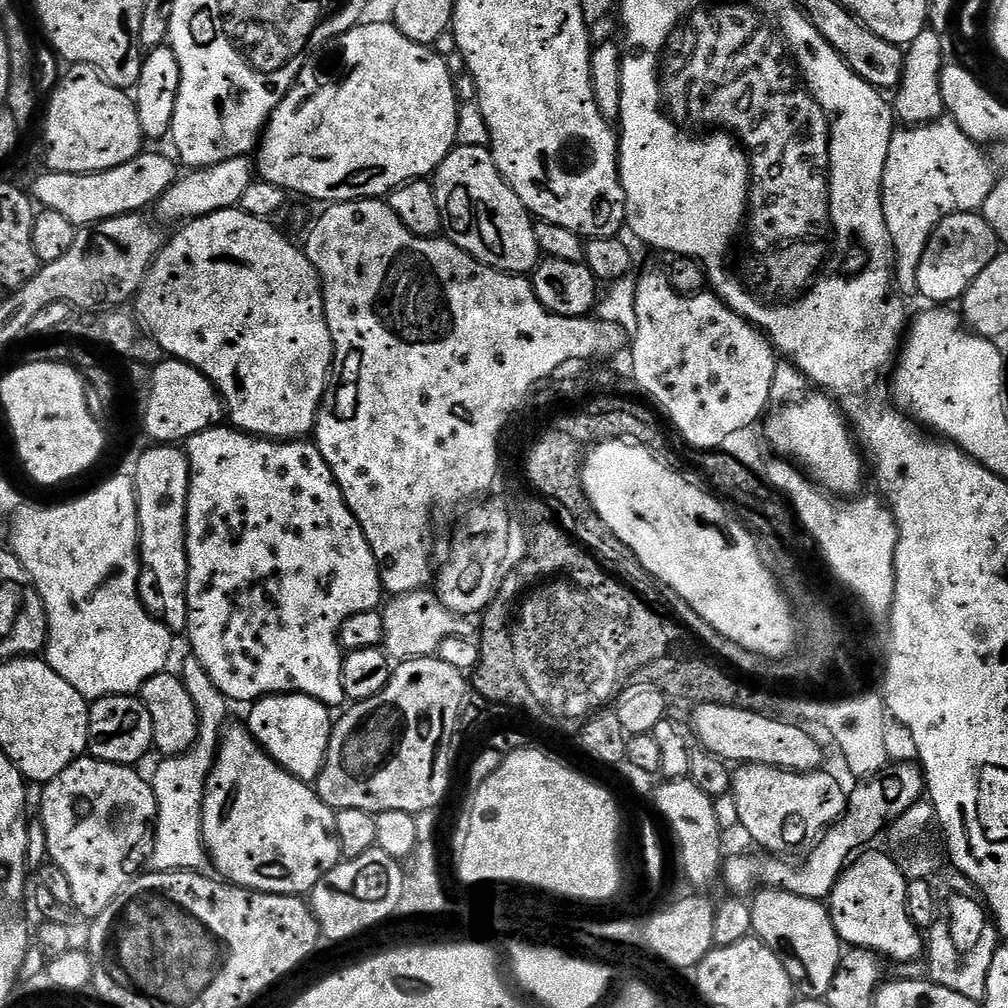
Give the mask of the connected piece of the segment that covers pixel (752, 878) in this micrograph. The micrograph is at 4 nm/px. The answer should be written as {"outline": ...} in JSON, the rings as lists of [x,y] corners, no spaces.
{"outline":[[[897,763],[889,772],[857,783],[854,791],[849,795],[847,813],[841,816],[827,832],[813,845],[809,851],[809,858],[803,866],[785,866],[777,857],[761,856],[762,858],[748,858],[746,856],[728,857],[722,866],[722,882],[738,896],[746,892],[755,891],[760,882],[762,886],[780,888],[784,892],[798,897],[823,901],[827,899],[836,885],[838,877],[843,872],[849,858],[864,847],[867,847],[879,833],[887,829],[888,824],[898,819],[908,808],[921,801],[925,793],[923,771],[915,763]]]}

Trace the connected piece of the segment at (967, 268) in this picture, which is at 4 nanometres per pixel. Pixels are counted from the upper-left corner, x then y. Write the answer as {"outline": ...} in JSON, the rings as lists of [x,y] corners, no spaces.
{"outline":[[[955,212],[953,216],[948,216],[945,220],[940,221],[940,225],[933,232],[930,239],[928,239],[928,245],[926,250],[922,254],[922,262],[918,266],[918,278],[916,279],[916,292],[919,295],[924,295],[926,299],[933,300],[931,303],[936,306],[948,306],[951,305],[951,300],[959,301],[963,297],[964,292],[974,282],[974,278],[978,278],[978,274],[982,274],[982,270],[986,270],[986,266],[990,266],[990,262],[998,255],[998,241],[994,230],[987,224],[983,218],[983,215],[976,212]]]}

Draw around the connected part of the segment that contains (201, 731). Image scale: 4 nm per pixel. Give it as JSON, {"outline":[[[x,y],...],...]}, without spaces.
{"outline":[[[185,656],[184,665],[178,669],[178,675],[186,690],[190,690],[194,710],[198,712],[198,738],[190,751],[183,752],[181,756],[163,757],[156,773],[150,776],[156,799],[156,833],[147,867],[154,872],[194,872],[203,869],[203,864],[209,863],[202,834],[202,806],[208,779],[220,750],[222,729],[230,720],[228,697],[221,694],[214,682],[210,682],[210,674],[206,674],[202,662],[198,662],[196,656]]]}

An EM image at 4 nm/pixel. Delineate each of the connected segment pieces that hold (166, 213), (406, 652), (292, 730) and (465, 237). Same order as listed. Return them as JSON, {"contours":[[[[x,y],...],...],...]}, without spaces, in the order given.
{"contours":[[[[239,156],[226,162],[218,162],[209,168],[197,168],[187,174],[189,176],[181,175],[176,183],[170,186],[170,190],[166,190],[166,194],[162,194],[156,201],[154,213],[156,212],[157,221],[187,222],[196,220],[199,216],[214,214],[218,210],[237,207],[246,193],[246,188],[254,181],[254,164],[248,156]]],[[[421,590],[392,596],[383,605],[384,642],[383,649],[393,661],[421,660],[436,656],[446,638],[473,639],[478,632],[478,624],[473,617],[460,616],[441,603],[435,591]]],[[[309,695],[264,696],[249,708],[246,727],[260,747],[294,777],[313,783],[324,765],[334,718],[331,709]]],[[[457,146],[434,173],[434,187],[438,198],[438,210],[444,219],[443,231],[447,239],[457,244],[466,254],[470,254],[487,268],[497,268],[500,272],[528,274],[542,259],[536,237],[534,217],[527,206],[514,194],[514,190],[502,178],[488,148],[478,146]]]]}

